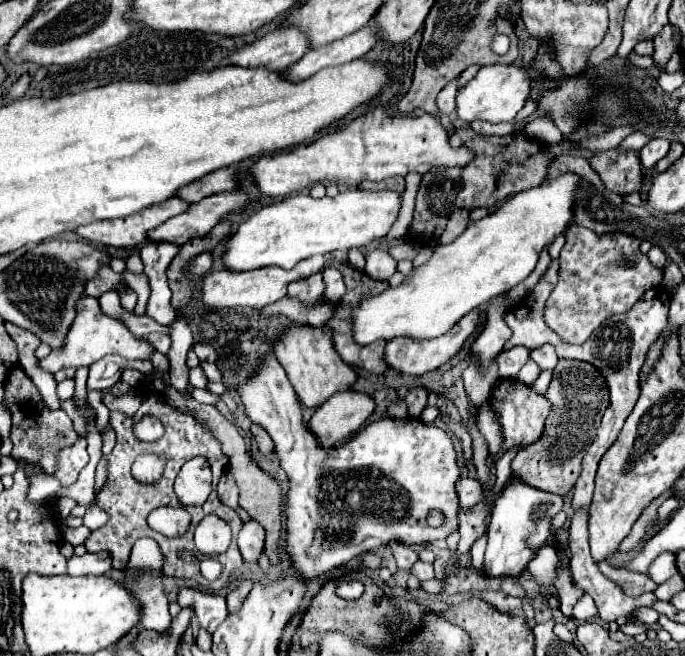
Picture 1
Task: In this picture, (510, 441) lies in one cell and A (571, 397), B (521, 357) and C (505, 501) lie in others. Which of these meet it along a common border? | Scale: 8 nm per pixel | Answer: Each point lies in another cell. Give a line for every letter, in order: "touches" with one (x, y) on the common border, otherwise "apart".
A: touches (544, 424)
B: touches (507, 377)
C: apart

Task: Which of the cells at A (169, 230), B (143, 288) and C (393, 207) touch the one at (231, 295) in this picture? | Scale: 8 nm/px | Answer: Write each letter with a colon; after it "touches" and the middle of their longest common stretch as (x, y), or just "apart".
A: apart
B: apart
C: touches (286, 267)

